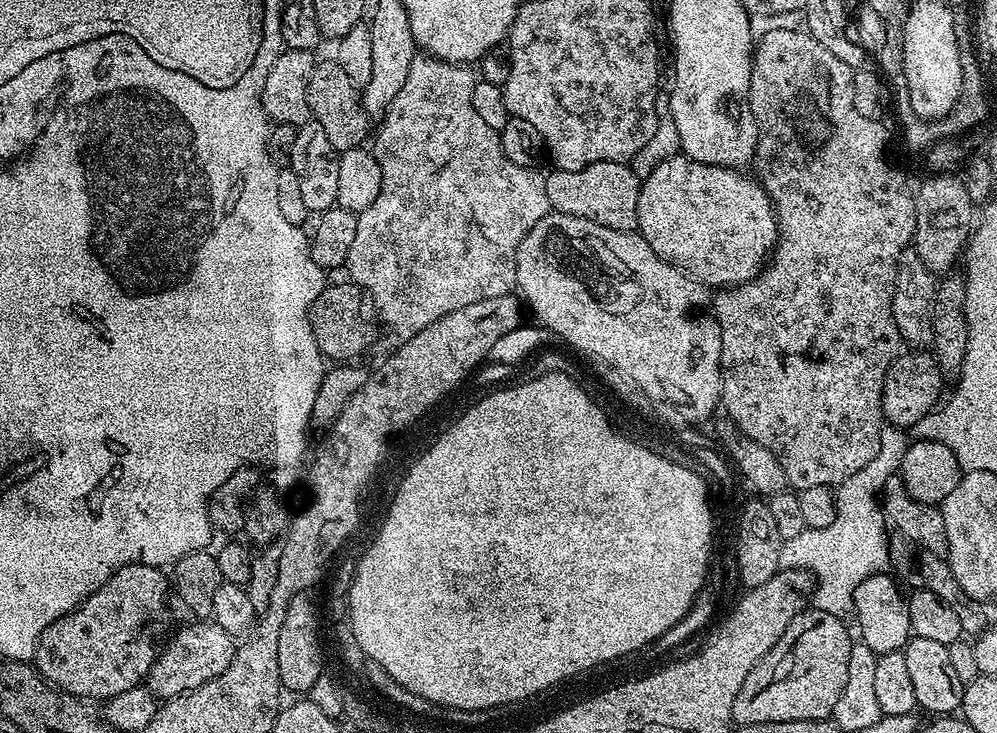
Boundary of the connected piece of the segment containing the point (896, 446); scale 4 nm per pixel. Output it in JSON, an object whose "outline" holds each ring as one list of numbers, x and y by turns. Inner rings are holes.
{"outline":[[885,423,882,430,882,446,867,466,858,474,850,474,841,484,835,485,838,514,830,526,822,530,804,528,802,534,784,541,780,551,781,568,801,568,812,575,814,591,811,603,834,618,847,621,854,613,854,590,871,576,879,576,889,567,888,542,890,528,882,507,884,483,900,471,900,463,906,454,910,436,903,428]]}

